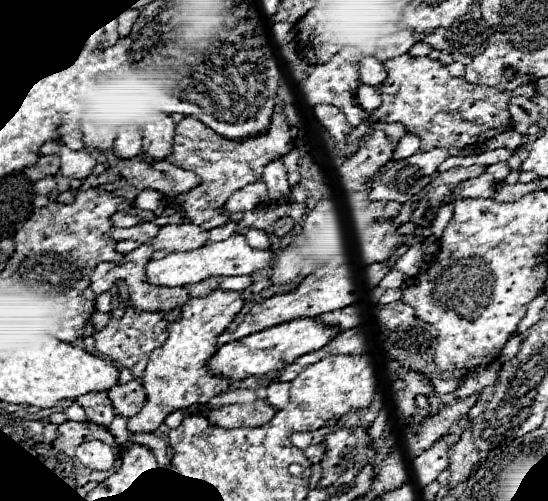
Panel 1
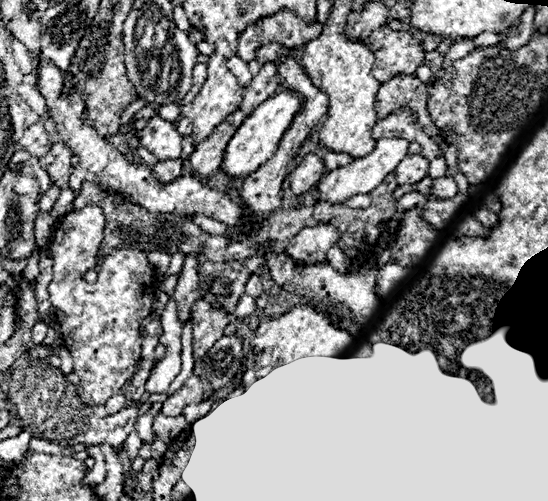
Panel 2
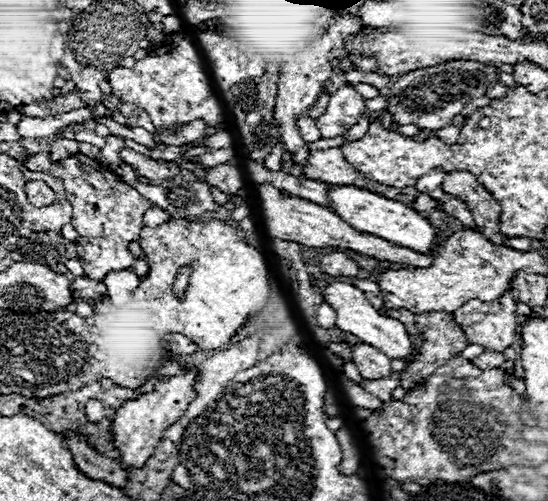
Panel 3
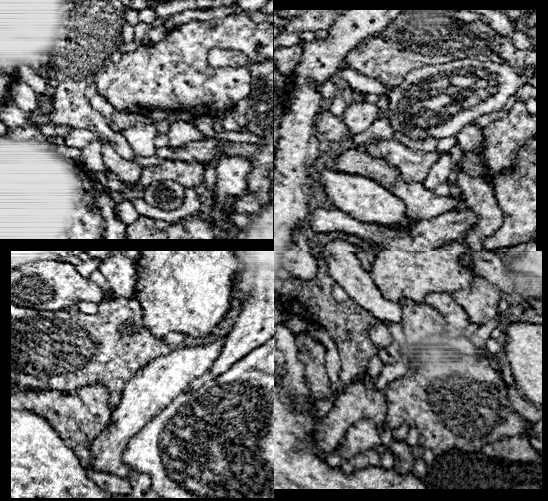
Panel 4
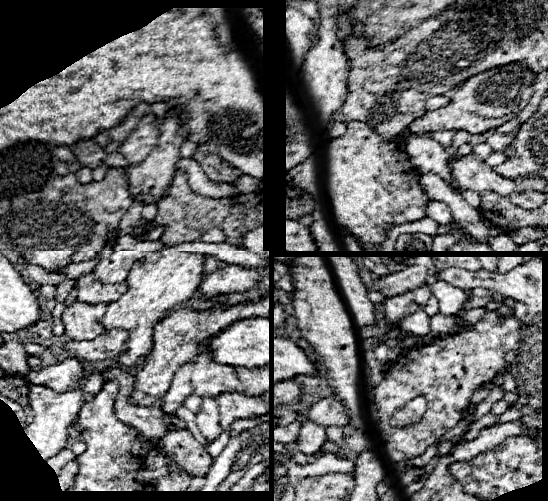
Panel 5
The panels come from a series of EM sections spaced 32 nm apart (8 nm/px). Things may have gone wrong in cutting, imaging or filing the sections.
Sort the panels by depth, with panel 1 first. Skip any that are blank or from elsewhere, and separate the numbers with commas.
1, 3, 2, 4, 5

